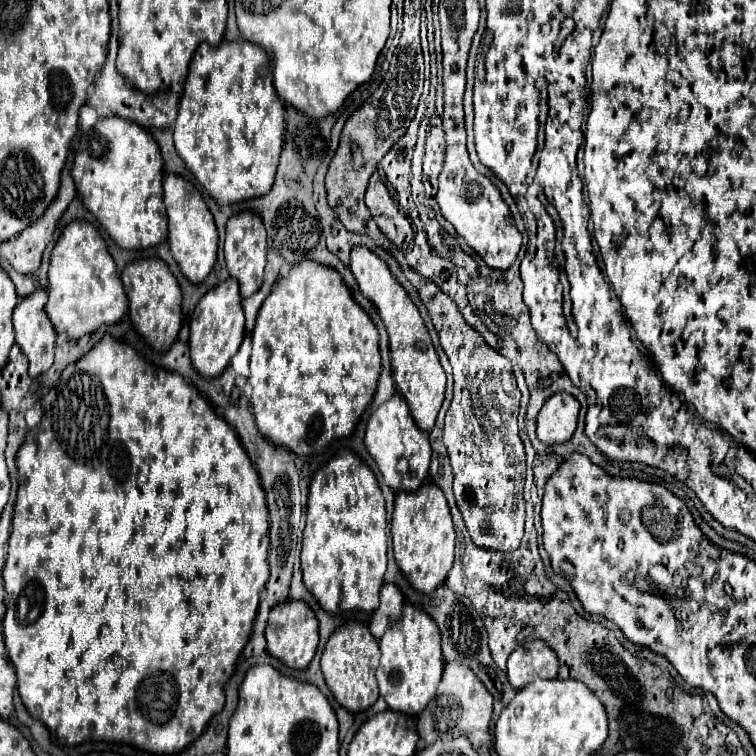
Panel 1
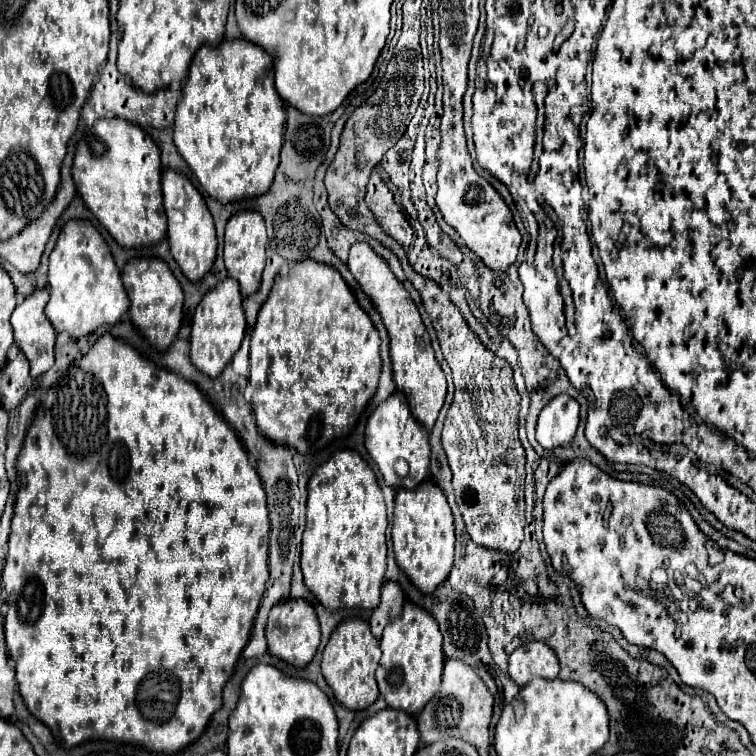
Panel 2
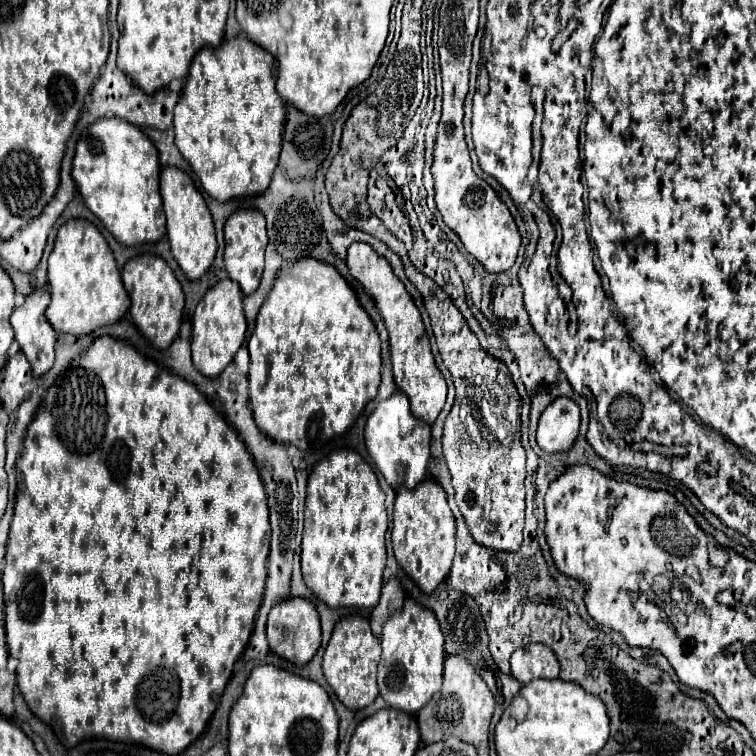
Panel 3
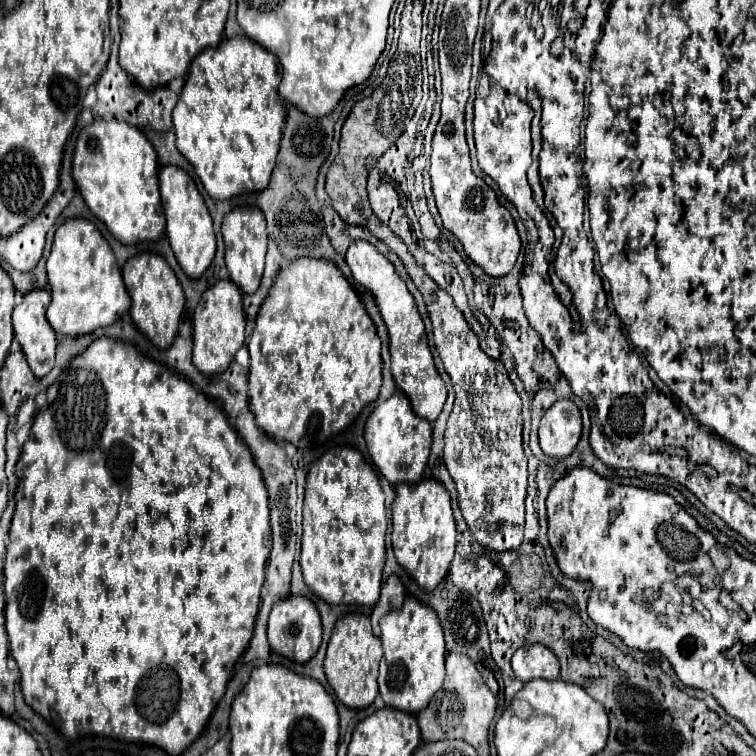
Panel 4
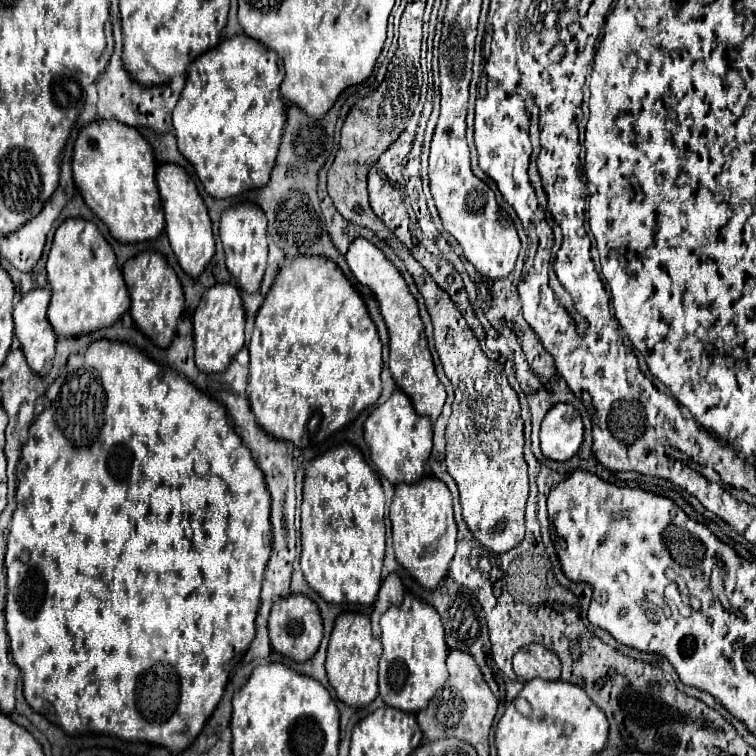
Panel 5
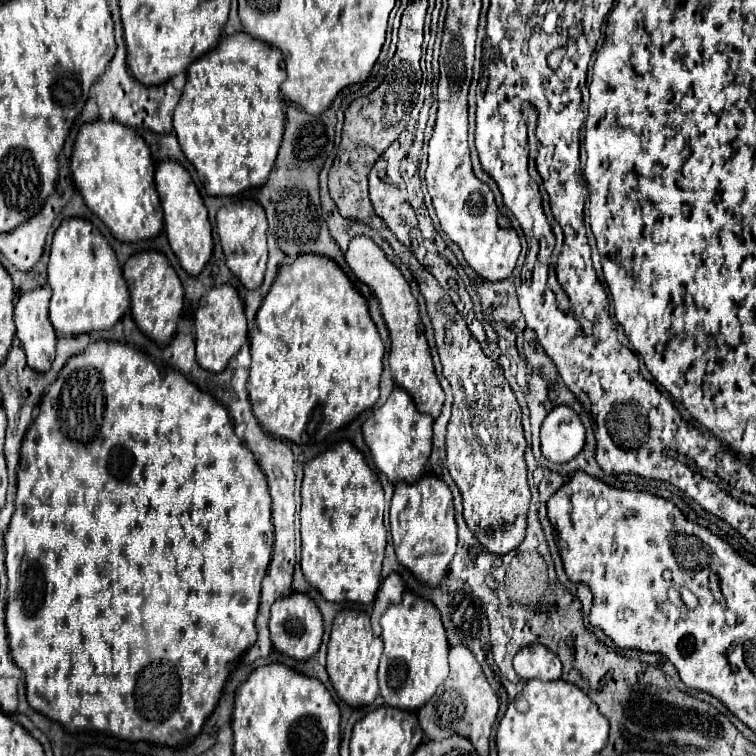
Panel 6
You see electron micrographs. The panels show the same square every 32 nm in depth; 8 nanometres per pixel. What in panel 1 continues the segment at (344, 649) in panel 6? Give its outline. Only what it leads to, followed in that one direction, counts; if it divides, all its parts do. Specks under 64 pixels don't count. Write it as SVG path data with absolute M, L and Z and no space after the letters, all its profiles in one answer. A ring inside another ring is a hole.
M348 622L330 636L322 654L322 674L336 702L348 712L362 712L376 702L378 684L374 672L378 668L378 660L380 660L378 642L370 634L368 626L360 622Z

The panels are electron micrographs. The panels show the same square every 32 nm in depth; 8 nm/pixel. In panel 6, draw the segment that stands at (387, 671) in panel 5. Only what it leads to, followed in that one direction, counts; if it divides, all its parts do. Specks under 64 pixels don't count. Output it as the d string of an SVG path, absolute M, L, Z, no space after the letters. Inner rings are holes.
M404 592L402 602L390 606L384 612L380 626L384 642L378 670L380 696L388 706L416 712L448 678L448 642L440 612L436 612L436 606L432 606L432 602L412 592Z

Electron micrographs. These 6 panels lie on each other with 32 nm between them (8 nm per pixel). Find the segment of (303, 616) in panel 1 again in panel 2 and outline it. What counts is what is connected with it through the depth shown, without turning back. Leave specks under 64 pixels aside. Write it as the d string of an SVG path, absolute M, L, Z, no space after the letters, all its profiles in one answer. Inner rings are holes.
M286 600L272 608L266 624L266 638L270 654L278 656L294 668L304 668L316 654L320 644L320 624L314 608L306 600Z

